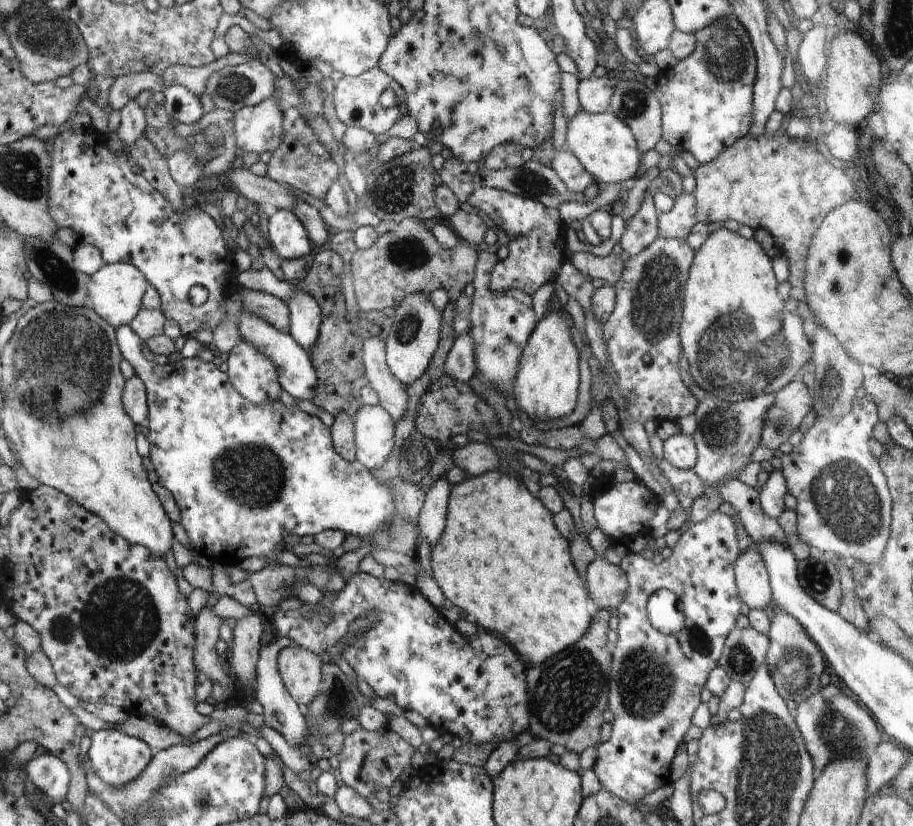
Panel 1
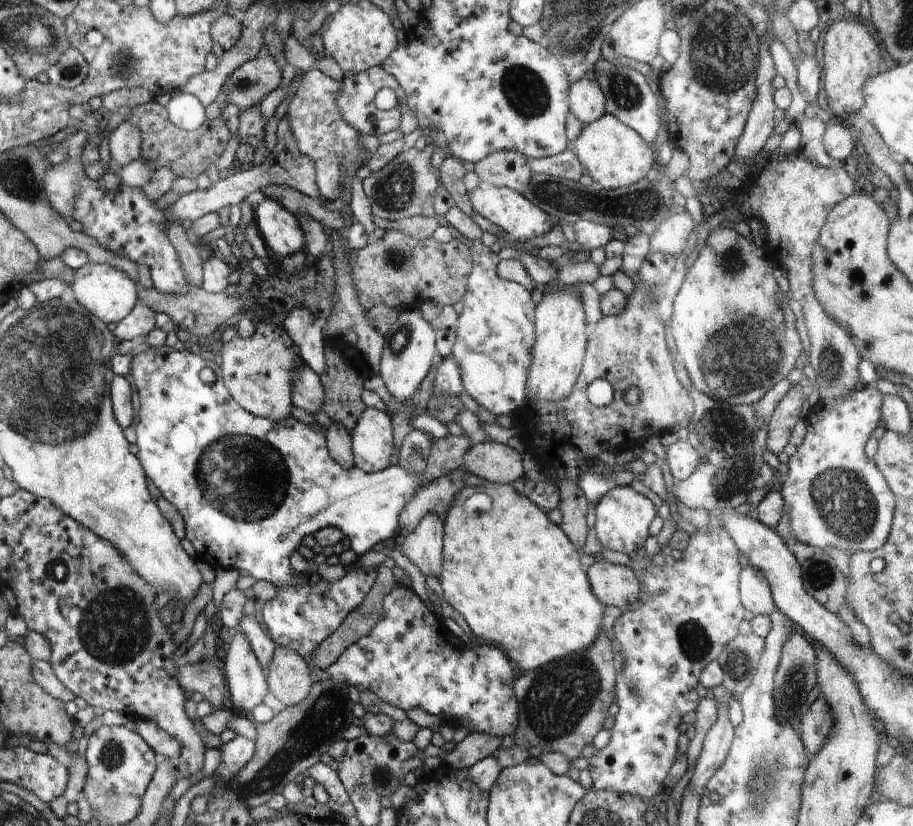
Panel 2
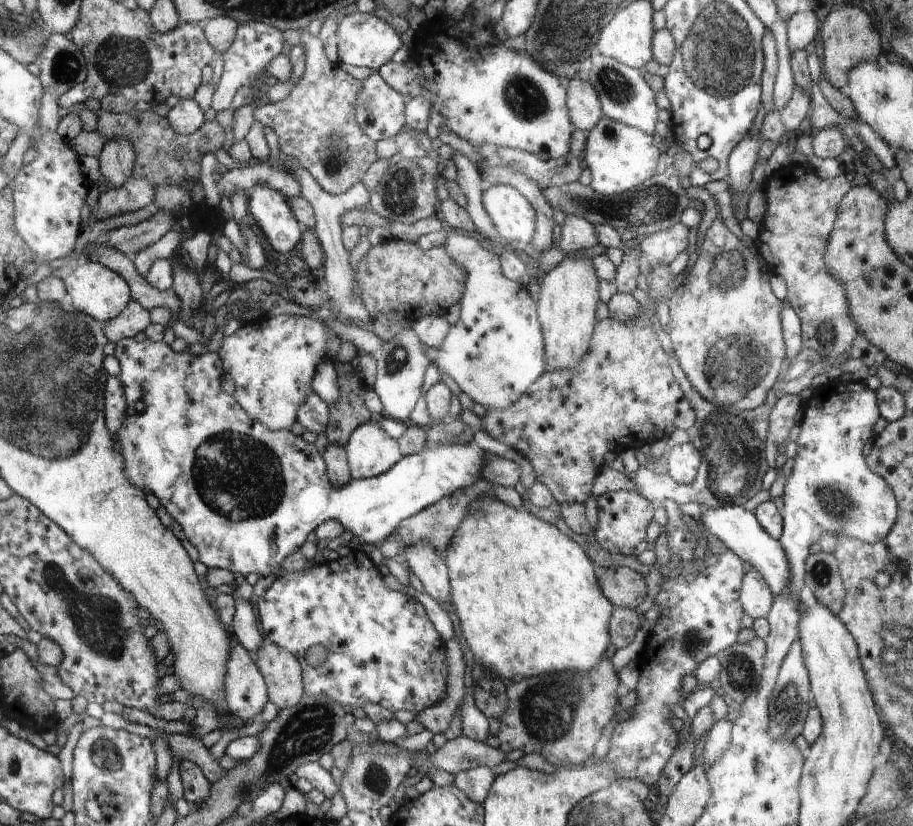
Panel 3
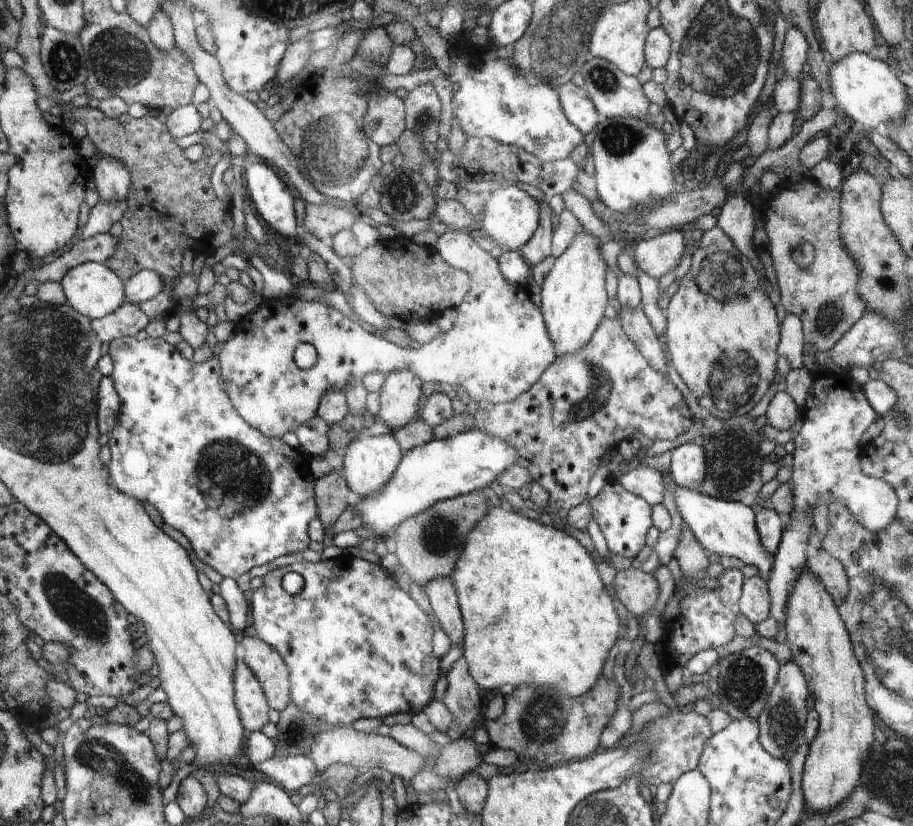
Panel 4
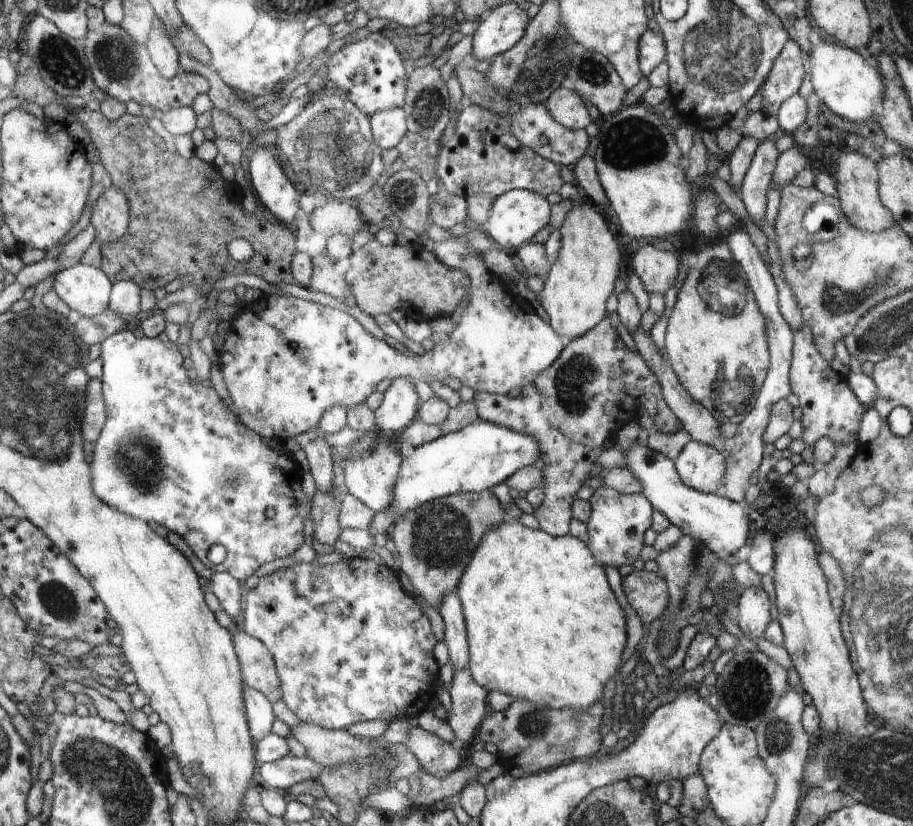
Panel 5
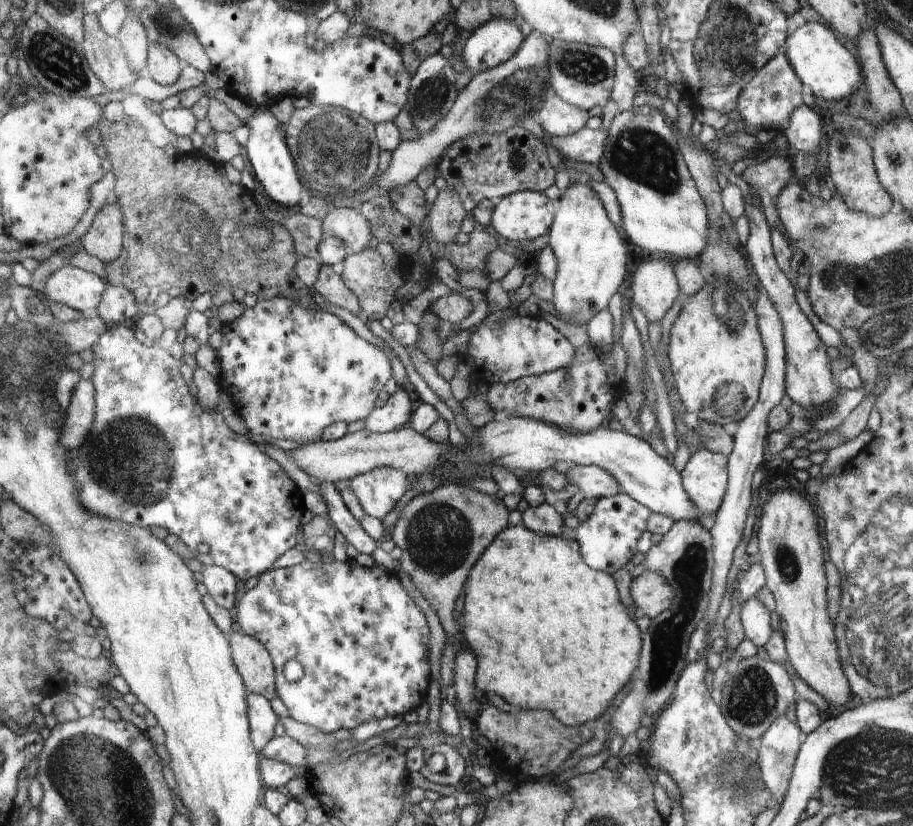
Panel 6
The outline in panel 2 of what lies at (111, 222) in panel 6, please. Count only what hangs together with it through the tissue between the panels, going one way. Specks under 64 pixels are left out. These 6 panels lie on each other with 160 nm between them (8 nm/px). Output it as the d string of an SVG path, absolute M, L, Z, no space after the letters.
M122 121L111 133L110 154L114 169L122 168L141 156L141 132L130 121Z

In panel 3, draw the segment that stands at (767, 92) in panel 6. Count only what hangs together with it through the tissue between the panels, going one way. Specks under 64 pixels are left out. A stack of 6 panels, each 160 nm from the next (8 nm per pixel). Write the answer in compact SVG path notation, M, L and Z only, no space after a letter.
M812 9L794 13L787 22L787 43L791 52L810 44L819 28L820 22Z

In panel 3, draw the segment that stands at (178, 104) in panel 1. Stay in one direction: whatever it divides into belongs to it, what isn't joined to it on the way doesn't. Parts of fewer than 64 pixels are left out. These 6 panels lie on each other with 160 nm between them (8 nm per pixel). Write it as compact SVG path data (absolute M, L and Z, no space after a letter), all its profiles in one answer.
M193 98L180 99L168 110L167 118L178 134L189 135L205 122L204 111Z

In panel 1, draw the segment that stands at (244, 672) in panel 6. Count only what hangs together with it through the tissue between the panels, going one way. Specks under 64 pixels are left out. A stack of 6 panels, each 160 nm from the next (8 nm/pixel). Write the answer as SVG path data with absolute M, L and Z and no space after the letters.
M298 645L284 647L277 656L277 667L290 696L308 706L321 692L323 663L318 654Z

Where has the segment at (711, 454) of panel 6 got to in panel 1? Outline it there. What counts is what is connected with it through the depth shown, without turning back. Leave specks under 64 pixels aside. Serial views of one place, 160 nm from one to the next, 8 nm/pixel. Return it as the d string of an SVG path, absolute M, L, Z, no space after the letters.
M677 433L663 442L664 458L680 470L692 469L697 464L697 443L693 435Z

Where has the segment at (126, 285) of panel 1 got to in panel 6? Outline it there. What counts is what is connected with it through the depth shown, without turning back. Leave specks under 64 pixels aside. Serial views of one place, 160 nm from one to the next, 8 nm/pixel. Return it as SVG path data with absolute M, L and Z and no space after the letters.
M66 264L50 275L46 281L44 293L50 301L64 303L78 312L88 314L101 304L101 298L107 288L108 284L95 273Z

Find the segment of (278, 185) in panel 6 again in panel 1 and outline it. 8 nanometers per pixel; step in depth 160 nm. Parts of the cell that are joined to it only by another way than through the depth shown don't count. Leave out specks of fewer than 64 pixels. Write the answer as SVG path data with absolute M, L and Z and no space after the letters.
M277 210L269 216L270 246L280 259L299 259L312 252L308 231L298 222L298 217L289 210Z

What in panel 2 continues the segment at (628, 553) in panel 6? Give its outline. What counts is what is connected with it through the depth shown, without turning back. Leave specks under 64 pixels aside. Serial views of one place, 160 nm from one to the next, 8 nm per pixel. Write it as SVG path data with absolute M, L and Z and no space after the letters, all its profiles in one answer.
M632 485L614 487L606 492L596 505L595 530L598 540L604 548L629 554L642 548L649 536L649 526L657 515L657 507L643 493L639 493Z

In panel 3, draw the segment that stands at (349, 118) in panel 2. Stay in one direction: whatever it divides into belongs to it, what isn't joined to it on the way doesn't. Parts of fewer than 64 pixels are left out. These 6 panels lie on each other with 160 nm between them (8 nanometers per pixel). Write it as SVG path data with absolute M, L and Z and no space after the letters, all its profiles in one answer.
M378 71L363 80L357 92L356 117L375 143L398 138L406 125L404 109L402 95L390 88Z

